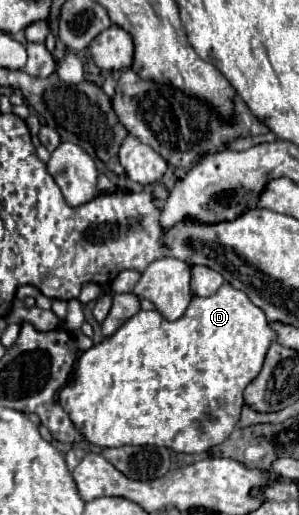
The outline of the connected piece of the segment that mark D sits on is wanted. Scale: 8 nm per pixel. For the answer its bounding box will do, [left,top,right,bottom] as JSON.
[60,283,276,453]

